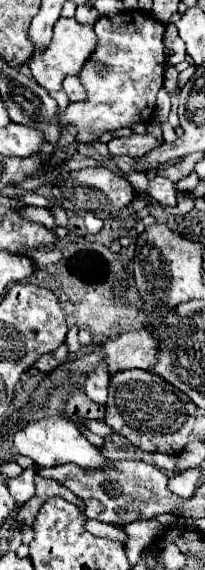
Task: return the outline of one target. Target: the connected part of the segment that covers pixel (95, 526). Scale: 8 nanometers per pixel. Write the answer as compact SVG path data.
M85 520L85 530L93 532L93 536L101 536L101 538L111 538L111 540L119 540L119 542L127 542L127 534L111 524L99 522L99 520Z

